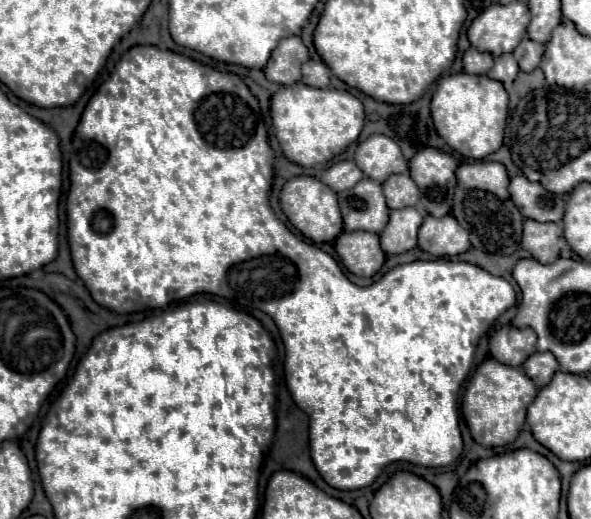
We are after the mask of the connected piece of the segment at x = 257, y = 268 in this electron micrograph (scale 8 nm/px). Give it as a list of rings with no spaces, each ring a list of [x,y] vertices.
[[[154,45],[130,47],[95,94],[74,133],[74,153],[70,157],[70,193],[68,193],[68,243],[72,263],[78,277],[90,289],[92,299],[116,313],[135,313],[145,309],[166,308],[170,301],[180,301],[196,293],[212,293],[234,299],[242,305],[268,313],[280,329],[286,345],[286,383],[294,403],[310,417],[310,455],[324,477],[336,489],[362,489],[368,487],[380,471],[394,461],[408,461],[422,467],[444,467],[456,461],[462,453],[462,435],[458,427],[458,393],[470,373],[478,339],[488,331],[498,315],[516,303],[512,285],[494,277],[488,271],[466,261],[414,261],[398,265],[388,271],[380,281],[358,287],[348,281],[338,263],[322,249],[308,245],[296,237],[284,223],[278,221],[270,203],[268,191],[272,185],[274,151],[268,145],[268,133],[260,115],[258,101],[252,97],[246,83],[234,73],[216,71],[186,55],[158,49]]]

